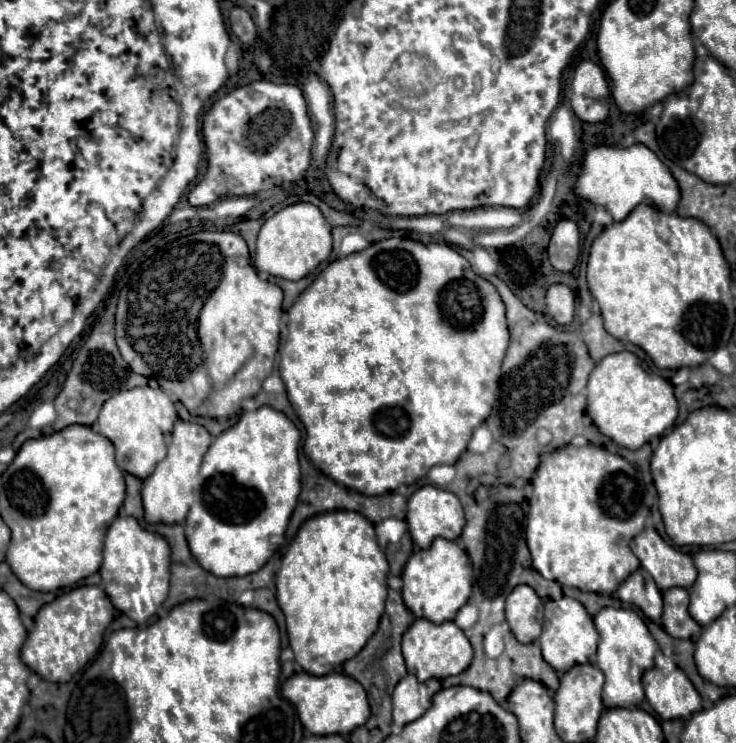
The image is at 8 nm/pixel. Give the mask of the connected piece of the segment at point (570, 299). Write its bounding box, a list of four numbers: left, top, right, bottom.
[547,285,575,325]

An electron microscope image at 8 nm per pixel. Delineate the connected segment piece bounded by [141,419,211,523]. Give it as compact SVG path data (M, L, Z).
M179 419L173 429L173 441L167 447L167 457L157 463L155 471L143 481L143 507L151 523L183 523L189 513L189 481L199 475L205 451L211 445L211 435L203 425Z

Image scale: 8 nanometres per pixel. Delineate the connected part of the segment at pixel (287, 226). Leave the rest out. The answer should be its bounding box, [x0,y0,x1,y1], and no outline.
[255,203,331,279]

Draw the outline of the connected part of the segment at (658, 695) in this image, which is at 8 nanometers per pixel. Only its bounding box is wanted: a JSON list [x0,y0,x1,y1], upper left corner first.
[643,667,701,719]

